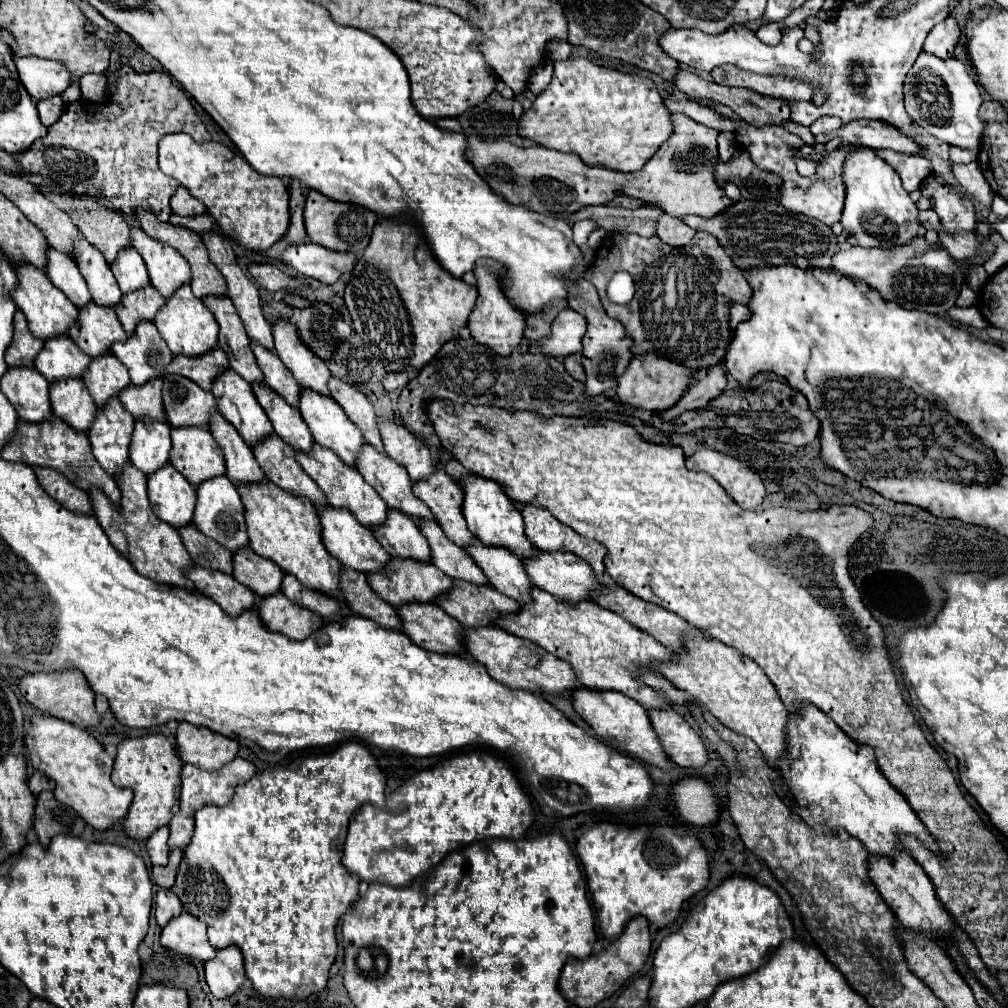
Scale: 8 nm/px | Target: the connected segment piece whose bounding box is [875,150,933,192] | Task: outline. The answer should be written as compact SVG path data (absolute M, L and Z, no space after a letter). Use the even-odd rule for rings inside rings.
M875 150L877 156L881 156L895 172L901 176L903 188L907 192L919 190L921 182L931 176L931 162L921 154L901 154L893 150Z

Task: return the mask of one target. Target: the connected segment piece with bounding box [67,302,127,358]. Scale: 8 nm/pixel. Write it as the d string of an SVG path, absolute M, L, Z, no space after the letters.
M91 302L85 310L79 312L77 324L79 328L75 330L73 326L67 334L91 358L107 354L113 342L127 340L127 332L121 328L113 308L103 308Z

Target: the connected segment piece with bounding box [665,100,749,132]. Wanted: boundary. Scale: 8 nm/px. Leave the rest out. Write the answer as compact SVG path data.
M665 100L665 106L671 110L671 112L681 112L705 126L711 126L719 132L727 130L727 132L737 132L737 128L743 128L743 126L749 126L749 122L745 120L735 120L735 118L727 118L719 112L715 112L713 108L709 106L703 106L699 102L691 102L691 100Z

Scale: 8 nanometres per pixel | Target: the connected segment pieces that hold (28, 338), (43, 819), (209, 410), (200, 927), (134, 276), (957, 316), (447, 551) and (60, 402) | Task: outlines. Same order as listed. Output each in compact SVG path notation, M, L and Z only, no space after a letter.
M21 312L15 314L15 336L13 342L9 344L7 352L5 352L5 362L9 368L33 368L35 356L41 352L43 348L43 340L35 338L29 328L27 328L27 320Z
M41 792L37 796L33 830L37 832L39 844L47 848L51 838L57 834L81 836L85 830L85 820L73 808L57 802L53 792Z
M177 374L163 376L163 406L169 426L197 426L209 430L209 420L217 412L217 400L193 380Z
M181 912L163 928L161 946L167 950L173 950L179 956L207 962L215 956L215 950L209 946L205 932L207 932L207 926L201 920L197 920L187 912Z
M133 248L121 250L117 260L111 264L111 270L113 270L113 274L117 278L117 284L119 284L123 294L137 292L137 290L151 284L145 262L139 256L139 252L133 250Z
M953 306L949 308L947 316L955 322L961 322L961 324L967 324L967 326L973 326L973 328L985 328L987 326L987 320L981 316L981 312L973 306L969 308L961 308L961 306Z
M421 520L419 528L425 534L425 538L429 540L431 554L433 554L431 564L435 564L439 570L443 570L447 576L451 576L455 580L473 582L477 586L489 584L487 576L475 564L475 560L469 556L469 552L463 548L457 548L457 544L453 544L445 536L445 532L441 532L441 526L437 522Z
M63 380L51 384L51 408L57 418L77 432L89 432L97 406L89 396L83 380Z

